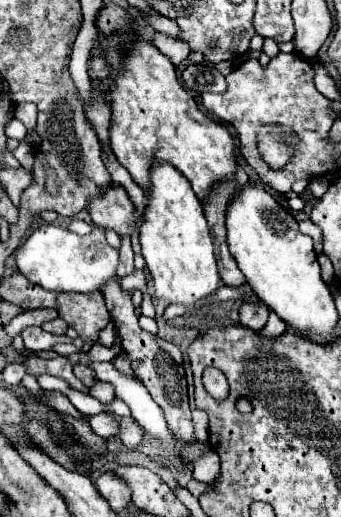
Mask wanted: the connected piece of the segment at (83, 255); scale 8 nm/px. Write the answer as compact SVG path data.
M40 224L16 252L18 272L32 284L50 292L102 292L108 280L116 278L118 252L108 246L104 230L94 226L90 234L80 236L58 224Z

